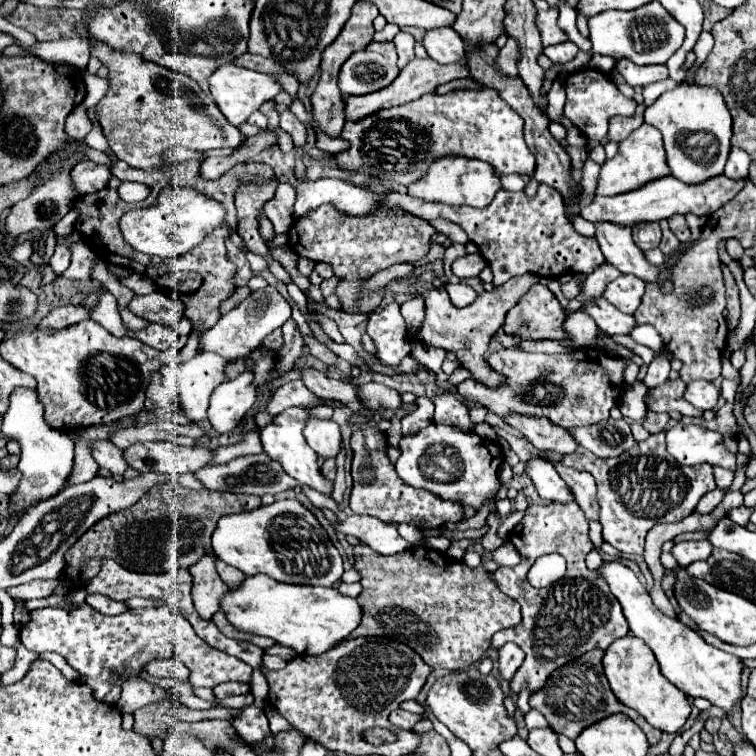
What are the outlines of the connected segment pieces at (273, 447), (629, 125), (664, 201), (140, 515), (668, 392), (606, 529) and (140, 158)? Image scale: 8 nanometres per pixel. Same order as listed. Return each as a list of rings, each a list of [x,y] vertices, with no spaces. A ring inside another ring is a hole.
[[[320,405],[320,407],[312,407],[312,409],[302,409],[302,407],[288,407],[284,409],[282,413],[278,413],[276,417],[272,417],[272,421],[262,427],[258,433],[260,433],[260,441],[262,441],[262,447],[264,447],[264,453],[272,459],[276,459],[282,469],[294,477],[300,485],[308,485],[316,491],[322,491],[326,495],[332,495],[332,483],[326,481],[322,475],[320,475],[320,467],[316,463],[318,455],[308,447],[302,431],[308,423],[308,419],[312,417],[318,417],[318,419],[330,419],[332,417],[332,407],[330,405]]]
[[[638,105],[636,113],[630,115],[630,117],[622,117],[622,115],[616,115],[610,119],[610,127],[608,127],[608,141],[624,141],[626,135],[630,135],[636,127],[640,127],[644,123],[642,119],[642,113],[644,113],[644,105]]]
[[[666,175],[662,179],[654,179],[634,191],[628,193],[620,193],[614,197],[596,197],[596,203],[592,203],[592,207],[586,207],[580,215],[592,223],[598,223],[598,219],[604,221],[612,221],[612,223],[620,223],[620,225],[632,225],[638,221],[660,221],[660,219],[668,219],[676,213],[694,213],[694,215],[712,215],[712,211],[718,211],[724,203],[728,203],[732,197],[736,197],[744,183],[748,179],[728,179],[726,175],[716,175],[712,179],[706,179],[704,183],[698,185],[686,185],[680,183],[678,179],[674,179],[672,175]]]
[[[176,481],[158,483],[156,487],[148,489],[132,507],[116,511],[90,527],[90,531],[86,531],[74,543],[74,547],[66,551],[64,575],[72,579],[74,587],[82,587],[92,575],[96,575],[102,557],[110,557],[122,567],[138,573],[160,573],[172,543],[178,545],[182,557],[186,555],[184,567],[194,565],[204,553],[212,553],[210,537],[222,515],[256,507],[260,507],[260,497],[254,495],[236,495],[208,489],[192,491],[180,487]]]
[[[678,379],[678,381],[666,381],[666,383],[662,383],[662,385],[658,385],[658,387],[654,387],[654,389],[648,389],[648,397],[652,397],[652,399],[662,399],[662,397],[670,397],[670,399],[680,399],[682,395],[684,395],[684,387],[686,385],[682,385],[682,381]]]
[[[726,381],[721,383],[720,393],[726,400],[725,405],[718,411],[718,417],[714,421],[704,421],[703,418],[683,416],[676,421],[670,419],[664,431],[650,435],[646,441],[636,443],[632,451],[626,451],[624,455],[616,459],[600,459],[582,445],[576,447],[574,453],[562,457],[564,467],[588,471],[594,475],[596,485],[598,485],[598,505],[600,505],[600,523],[602,523],[602,537],[608,541],[612,547],[618,551],[638,557],[644,553],[644,537],[646,533],[658,525],[658,523],[676,523],[688,517],[702,495],[712,491],[716,487],[714,475],[712,475],[712,465],[710,463],[700,463],[694,467],[684,467],[676,463],[676,459],[668,453],[666,449],[666,432],[677,422],[683,424],[702,425],[707,429],[714,429],[718,433],[736,433],[736,419],[734,419],[734,395],[736,395],[738,383]]]
[[[100,41],[94,43],[92,55],[110,69],[110,89],[96,109],[102,133],[118,159],[132,167],[156,169],[164,163],[160,161],[160,153],[170,147],[182,145],[192,151],[240,147],[242,133],[238,127],[228,123],[212,97],[208,97],[192,77],[146,61],[140,55],[110,51],[110,47]]]

